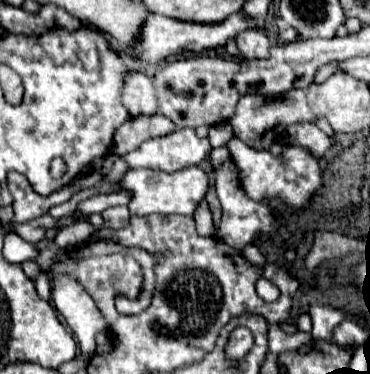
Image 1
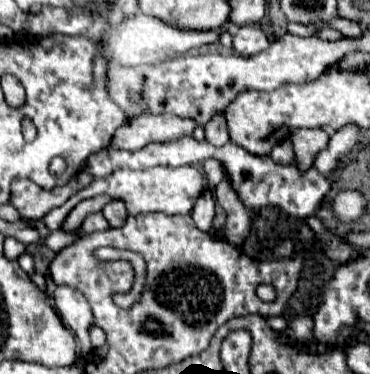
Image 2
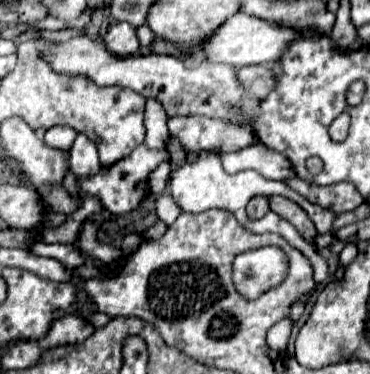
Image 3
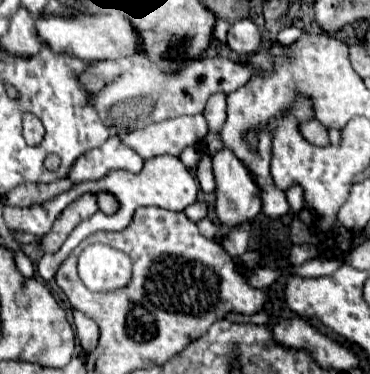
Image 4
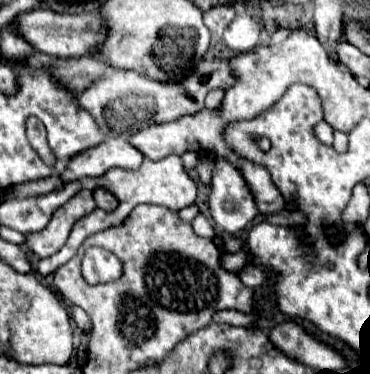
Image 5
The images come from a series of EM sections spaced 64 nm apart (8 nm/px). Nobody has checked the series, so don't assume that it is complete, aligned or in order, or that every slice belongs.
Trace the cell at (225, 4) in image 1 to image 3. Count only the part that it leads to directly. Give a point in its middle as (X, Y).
(179, 18)

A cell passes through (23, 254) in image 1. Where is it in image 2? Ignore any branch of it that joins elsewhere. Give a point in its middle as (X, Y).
(14, 249)

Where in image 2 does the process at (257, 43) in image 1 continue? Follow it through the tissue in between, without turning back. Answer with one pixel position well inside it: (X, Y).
(247, 41)

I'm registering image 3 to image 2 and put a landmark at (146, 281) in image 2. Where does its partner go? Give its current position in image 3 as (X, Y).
(223, 281)

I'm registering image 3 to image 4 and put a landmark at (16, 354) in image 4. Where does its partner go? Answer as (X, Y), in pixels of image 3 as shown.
(353, 354)

